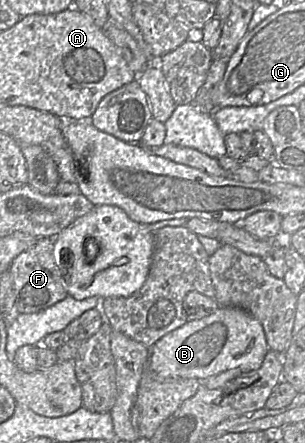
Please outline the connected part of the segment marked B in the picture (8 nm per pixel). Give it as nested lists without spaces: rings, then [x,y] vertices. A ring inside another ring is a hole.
[[[220,306],[213,314],[189,320],[159,339],[151,348],[150,368],[161,378],[187,378],[204,381],[223,371],[238,368],[257,370],[269,351],[260,322],[236,307]]]

